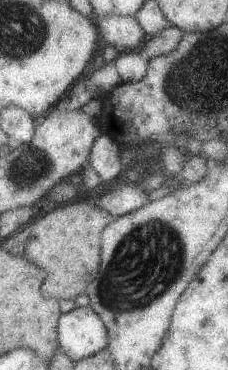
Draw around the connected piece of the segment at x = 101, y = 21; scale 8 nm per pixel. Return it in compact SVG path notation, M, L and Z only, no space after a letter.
M95 16L93 21L100 38L118 51L138 50L146 40L144 32L130 16Z

